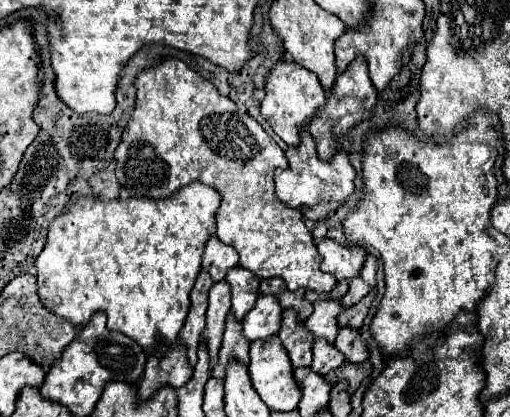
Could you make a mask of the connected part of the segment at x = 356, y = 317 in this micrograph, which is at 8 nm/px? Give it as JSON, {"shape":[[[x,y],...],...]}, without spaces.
{"shape":[[[366,295],[360,303],[348,307],[346,311],[342,311],[342,313],[338,315],[340,327],[352,327],[352,329],[358,329],[358,327],[362,325],[362,321],[364,321],[366,313],[368,313],[370,303],[372,303],[372,295]]]}

